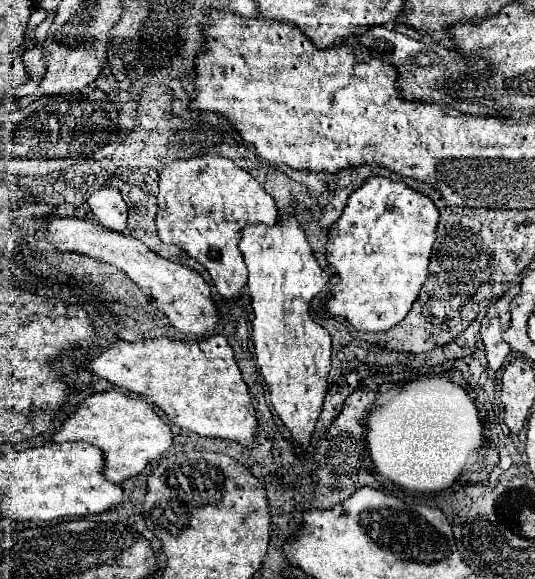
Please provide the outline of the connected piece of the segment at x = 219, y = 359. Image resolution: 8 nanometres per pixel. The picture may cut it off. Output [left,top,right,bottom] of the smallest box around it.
[90,337,258,447]

